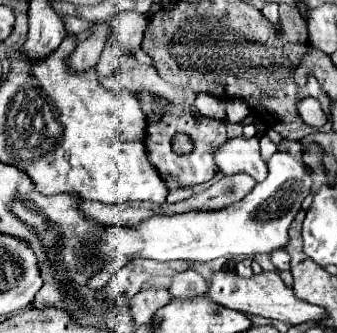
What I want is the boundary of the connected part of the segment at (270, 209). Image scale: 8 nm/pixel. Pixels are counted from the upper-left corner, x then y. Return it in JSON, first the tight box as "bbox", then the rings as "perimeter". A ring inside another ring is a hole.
{"bbox":[77,151,313,269],"perimeter":[[[277,151],[271,159],[269,159],[269,175],[265,177],[263,183],[257,183],[255,189],[241,199],[239,203],[233,203],[231,207],[223,207],[219,211],[187,211],[187,213],[179,213],[179,215],[155,215],[135,227],[129,225],[103,225],[99,229],[99,237],[97,241],[93,241],[93,249],[81,245],[77,249],[79,261],[77,267],[85,269],[91,259],[105,263],[113,263],[115,259],[123,261],[123,259],[153,259],[153,261],[173,261],[173,259],[189,259],[189,261],[211,261],[223,255],[245,255],[245,257],[253,257],[257,253],[273,253],[277,249],[285,249],[289,243],[289,227],[291,221],[295,219],[295,215],[301,209],[303,199],[311,193],[313,189],[313,171],[299,159],[295,159],[291,153],[281,153]]]}

